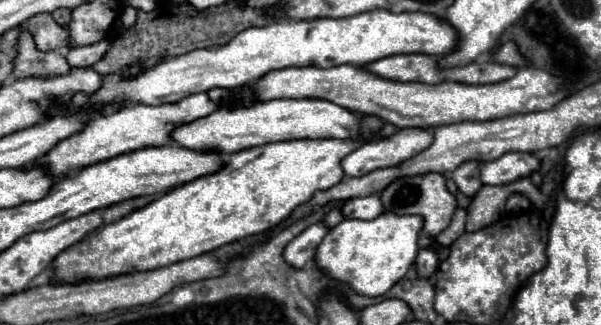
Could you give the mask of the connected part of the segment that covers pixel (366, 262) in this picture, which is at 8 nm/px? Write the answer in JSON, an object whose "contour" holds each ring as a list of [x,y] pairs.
{"contour":[[[384,212],[374,220],[346,218],[324,236],[316,248],[316,262],[330,278],[350,284],[358,294],[382,296],[414,264],[420,250],[420,230],[422,216],[394,216],[394,212]]]}

